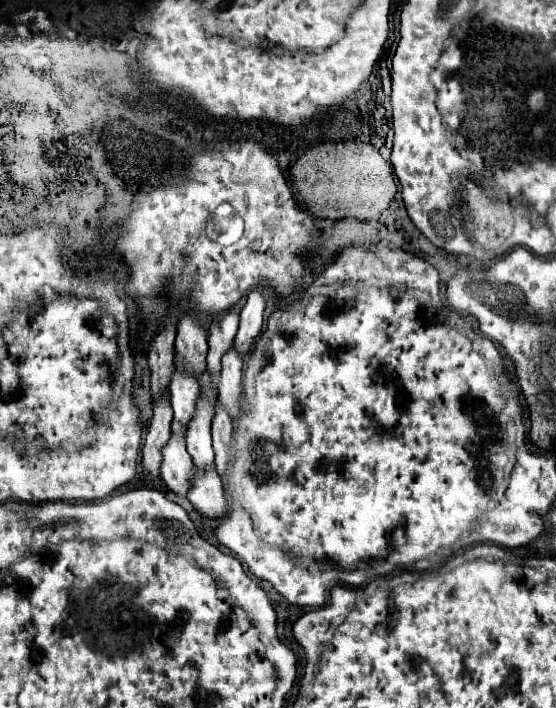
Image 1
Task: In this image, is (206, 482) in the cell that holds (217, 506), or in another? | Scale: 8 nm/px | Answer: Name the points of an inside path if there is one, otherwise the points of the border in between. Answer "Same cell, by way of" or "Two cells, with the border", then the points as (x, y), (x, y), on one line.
Same cell, by way of (215, 492)

